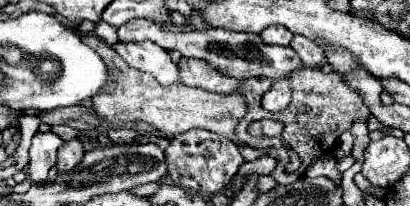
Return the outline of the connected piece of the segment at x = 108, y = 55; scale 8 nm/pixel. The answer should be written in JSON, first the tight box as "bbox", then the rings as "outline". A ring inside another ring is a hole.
{"bbox":[81,33,247,147],"outline":[[[93,33],[81,35],[81,39],[85,41],[85,45],[95,49],[103,57],[103,61],[107,63],[111,71],[111,83],[93,97],[93,109],[97,115],[111,121],[123,121],[123,123],[137,121],[137,119],[147,121],[149,125],[153,125],[165,135],[181,135],[181,133],[187,133],[189,129],[199,127],[199,129],[207,129],[217,135],[223,135],[239,147],[245,147],[245,143],[239,141],[235,133],[235,127],[239,125],[241,117],[245,117],[245,111],[247,111],[243,95],[217,95],[217,93],[195,89],[195,87],[185,87],[185,85],[163,87],[157,83],[155,77],[143,71],[137,73],[131,67],[123,67],[123,71],[119,71],[119,67],[115,67],[115,57],[117,57],[115,49],[107,45],[103,39],[99,39],[97,35]]]}

